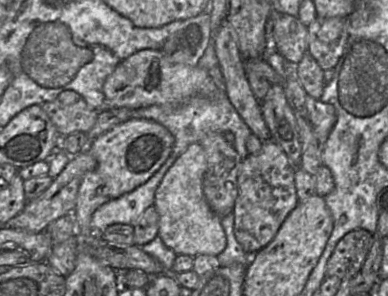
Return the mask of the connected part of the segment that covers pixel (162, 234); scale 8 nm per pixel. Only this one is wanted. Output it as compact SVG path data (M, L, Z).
M200 143L190 144L167 170L155 191L154 207L158 213L158 236L163 243L177 255L196 256L208 254L218 256L226 247L227 238L221 218L209 207L203 194L203 178L206 171L206 155Z

